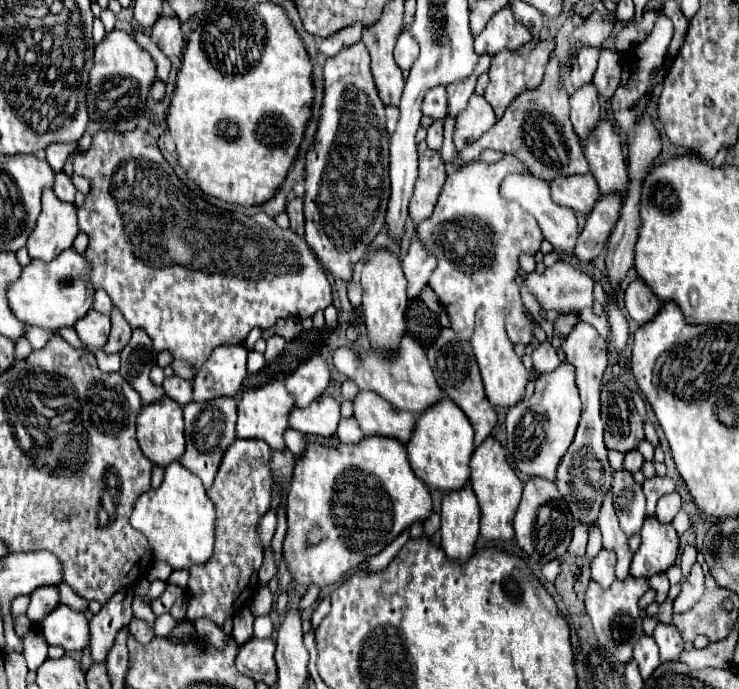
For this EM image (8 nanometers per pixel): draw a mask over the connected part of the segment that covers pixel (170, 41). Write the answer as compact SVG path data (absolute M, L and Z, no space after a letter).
M159 17L155 21L155 25L151 27L151 41L169 57L181 57L183 47L185 47L185 39L181 35L181 27L179 27L179 19L177 17Z

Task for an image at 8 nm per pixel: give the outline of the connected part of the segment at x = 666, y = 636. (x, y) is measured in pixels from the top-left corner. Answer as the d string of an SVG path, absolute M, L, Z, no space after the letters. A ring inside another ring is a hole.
M657 623L653 637L661 651L661 661L677 661L683 651L683 639L673 623Z

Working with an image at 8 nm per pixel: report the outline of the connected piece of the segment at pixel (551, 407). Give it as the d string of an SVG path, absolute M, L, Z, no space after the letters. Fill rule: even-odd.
M561 361L561 365L555 371L539 375L535 385L537 387L535 387L533 397L519 401L507 413L507 421L505 421L505 425L507 425L507 451L509 451L509 457L515 459L515 467L521 473L555 481L557 465L563 459L563 455L567 453L571 439L575 437L579 417L581 417L582 403L579 391L577 391L577 383L575 383L575 367L569 361ZM527 411L543 411L543 415L547 415L547 431L543 431L543 439L547 439L547 443L543 443L543 447L539 447L539 455L535 455L535 463L523 463L523 451L519 451L519 443L515 443L515 431L519 431L519 419L523 419L523 415L527 415Z

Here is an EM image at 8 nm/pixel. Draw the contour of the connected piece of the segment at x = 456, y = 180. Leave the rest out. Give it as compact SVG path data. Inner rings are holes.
M505 155L497 163L477 163L477 161L473 161L469 165L459 167L457 171L451 171L447 175L445 185L443 185L443 191L439 195L435 211L431 213L431 217L427 217L423 223L417 225L415 233L421 239L423 247L437 257L437 267L429 277L429 287L437 293L445 311L449 313L451 329L463 341L469 341L469 337L471 337L477 309L487 305L487 303L501 305L505 310L507 309L507 316L511 316L517 321L517 323L511 324L517 324L517 326L513 329L510 329L509 326L509 329L507 329L508 337L512 343L527 345L533 339L531 325L523 315L523 301L521 301L520 288L515 285L515 275L517 275L517 269L519 269L519 257L521 255L535 255L539 251L543 235L539 231L537 221L531 215L527 215L527 211L523 211L517 203L505 201L499 195L499 185L503 181L503 175L507 175L511 171L523 171L523 169L525 169L525 165L519 159L515 159L513 155ZM451 229L463 229L463 255L447 255L445 237L449 235Z

